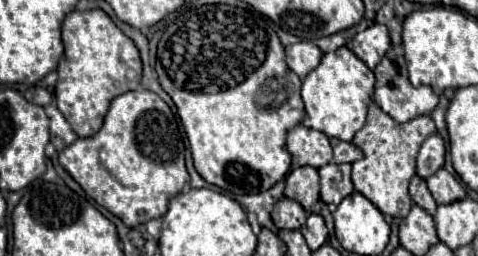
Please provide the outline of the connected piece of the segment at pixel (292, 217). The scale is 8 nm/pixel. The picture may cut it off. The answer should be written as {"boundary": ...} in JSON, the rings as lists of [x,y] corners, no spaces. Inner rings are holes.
{"boundary":[[[292,199],[278,201],[270,215],[272,215],[272,221],[278,229],[300,229],[304,225],[304,221],[308,219],[302,205]]]}

